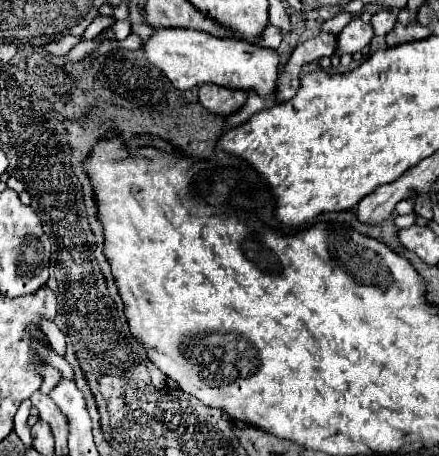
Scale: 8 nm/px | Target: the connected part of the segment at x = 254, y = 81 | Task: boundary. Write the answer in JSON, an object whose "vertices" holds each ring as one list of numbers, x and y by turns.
{"vertices":[[165,27,155,29,149,39,143,41,141,47,145,59,161,69,165,77,173,83,175,89,187,91,195,85,221,85,229,89,253,89,261,97,273,95,279,57,273,49,265,49,259,45,251,45,233,37,213,37,203,31,181,29,181,27]]}

